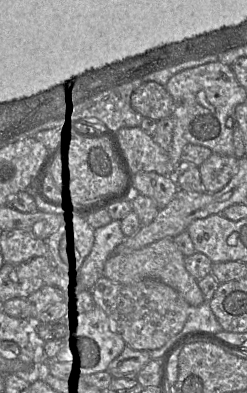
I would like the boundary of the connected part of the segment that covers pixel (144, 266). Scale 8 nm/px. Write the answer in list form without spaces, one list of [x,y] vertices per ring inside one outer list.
[[[167,237],[128,254],[113,253],[105,264],[103,276],[126,285],[136,284],[146,279],[159,280],[175,289],[192,307],[197,307],[206,300],[198,280],[186,269],[185,258],[174,238]]]

